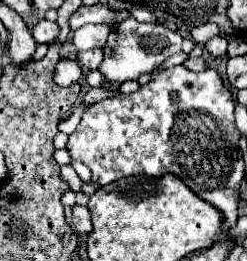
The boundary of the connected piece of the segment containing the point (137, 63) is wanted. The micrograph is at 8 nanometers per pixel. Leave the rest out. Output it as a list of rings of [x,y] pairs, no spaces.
[[[127,17],[125,21],[121,21],[111,29],[109,41],[103,49],[105,57],[103,57],[103,63],[99,65],[99,71],[105,75],[107,81],[113,81],[113,83],[137,81],[141,75],[157,69],[167,57],[171,57],[173,53],[179,53],[181,43],[183,43],[183,37],[179,35],[179,31],[171,31],[163,25],[139,23],[137,19]]]

